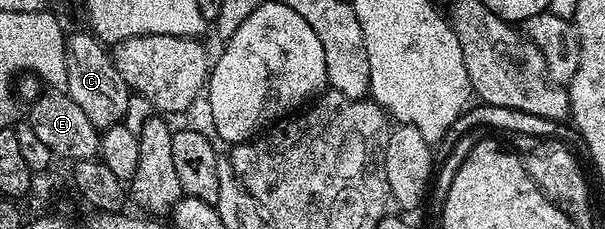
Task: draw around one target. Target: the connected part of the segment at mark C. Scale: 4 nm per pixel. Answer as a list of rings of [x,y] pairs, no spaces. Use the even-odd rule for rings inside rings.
[[[86,30],[75,31],[66,36],[65,45],[65,77],[67,86],[65,93],[85,112],[85,117],[93,121],[93,125],[100,129],[106,129],[114,123],[122,123],[129,97],[132,92],[125,85],[121,73],[113,65],[108,48],[95,38],[94,34]]]

